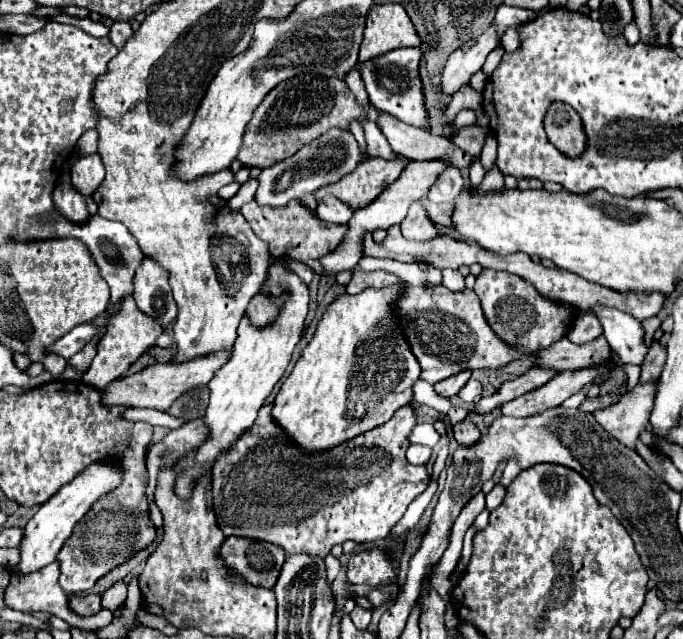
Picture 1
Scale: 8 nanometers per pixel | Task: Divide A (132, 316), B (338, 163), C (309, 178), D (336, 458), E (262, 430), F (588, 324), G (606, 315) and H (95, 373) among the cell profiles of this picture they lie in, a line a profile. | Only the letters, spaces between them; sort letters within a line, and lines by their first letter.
A H
B C
D E
F
G

